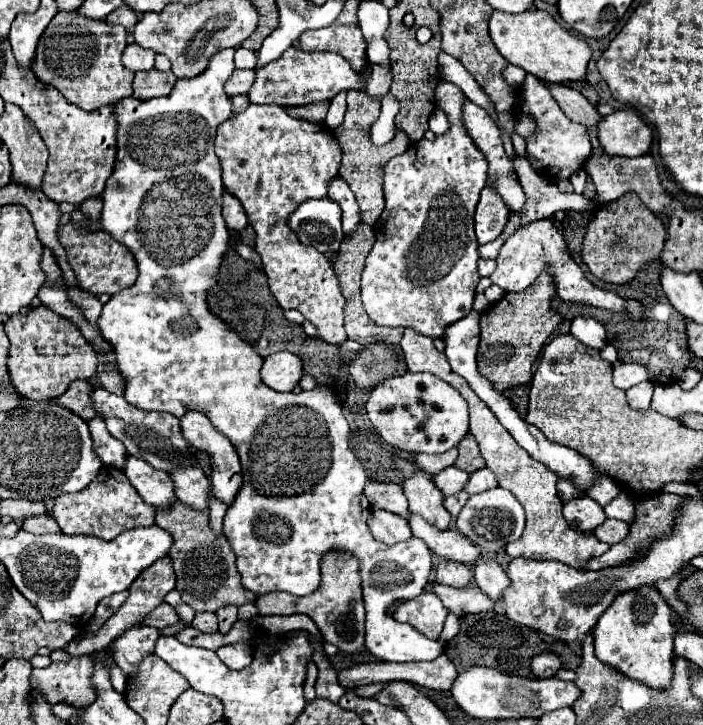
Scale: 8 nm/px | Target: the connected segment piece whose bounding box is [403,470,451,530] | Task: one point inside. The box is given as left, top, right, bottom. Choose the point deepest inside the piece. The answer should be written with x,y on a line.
425,500

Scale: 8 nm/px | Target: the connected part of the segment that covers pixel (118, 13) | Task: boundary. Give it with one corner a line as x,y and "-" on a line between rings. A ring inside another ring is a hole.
121,6
121,8
117,8
115,12
111,12
111,14
105,18
105,22
111,24
111,26
121,24
123,28
131,30
131,28
137,24
137,14
135,14
133,10
129,10
127,6

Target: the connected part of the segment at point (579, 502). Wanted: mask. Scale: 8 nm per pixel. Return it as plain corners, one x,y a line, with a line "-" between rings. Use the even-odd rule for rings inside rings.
579,496
579,498
567,500
563,504
563,516
565,516
567,524
579,532
591,532
595,526
603,524
607,518
603,508
589,496

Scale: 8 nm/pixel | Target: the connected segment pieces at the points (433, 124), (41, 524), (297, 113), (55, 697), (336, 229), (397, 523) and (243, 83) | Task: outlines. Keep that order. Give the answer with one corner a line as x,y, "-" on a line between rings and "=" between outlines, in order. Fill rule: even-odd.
435,108
435,112
431,114
431,120
429,120
429,128
437,134
437,136
443,136
449,132
449,120
445,116
445,112
441,108
=
43,514
43,516
27,516
27,520
23,520
21,524
23,530
33,532
33,534
47,534
47,532
61,532
57,522
53,520
51,514
=
315,102
315,104
307,104
307,106
289,106
285,108
293,118
301,118
301,120
309,120
313,124
321,124
325,120
329,102
=
75,656
67,664
49,664
47,668
35,668
31,674
31,686
49,702
67,702
83,708
95,700
91,686
91,658
=
329,198
305,200
291,212
289,228
297,234
299,242
317,248
319,252
335,252
343,242
341,208
=
373,510
371,512
369,530
375,536
375,540
379,540
383,544
397,544
397,542
411,538
409,524
403,518
393,516
387,510
=
235,70
231,78
225,82
225,92
227,96
237,96
237,94
247,94
251,84
255,80
255,70

